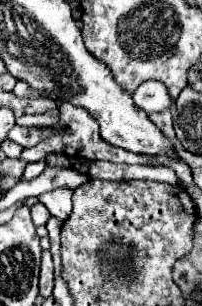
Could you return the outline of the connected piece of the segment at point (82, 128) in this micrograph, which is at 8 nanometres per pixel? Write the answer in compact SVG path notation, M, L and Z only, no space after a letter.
M62 103L60 107L60 123L56 125L58 129L62 129L60 135L54 135L50 137L48 141L42 141L38 143L36 147L30 147L26 149L24 153L18 158L20 159L20 165L18 165L18 171L24 172L26 164L30 161L40 161L44 159L44 155L48 153L66 153L70 157L78 157L78 159L88 159L88 161L94 161L94 159L104 159L104 161L114 161L114 163L142 163L142 165L152 165L152 157L148 155L138 155L138 153L130 153L126 149L120 149L120 147L114 147L110 143L106 143L102 137L100 137L100 125L98 125L98 119L88 113L84 107L76 107L72 103Z

